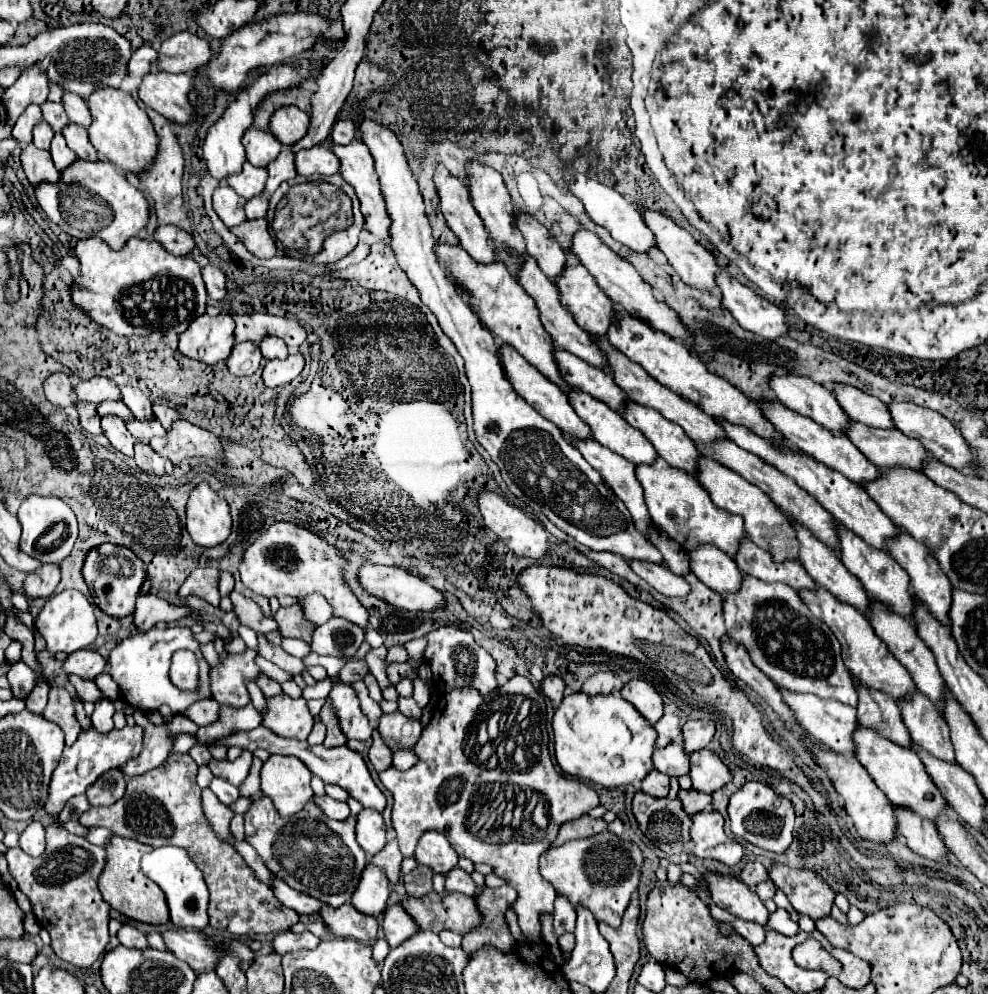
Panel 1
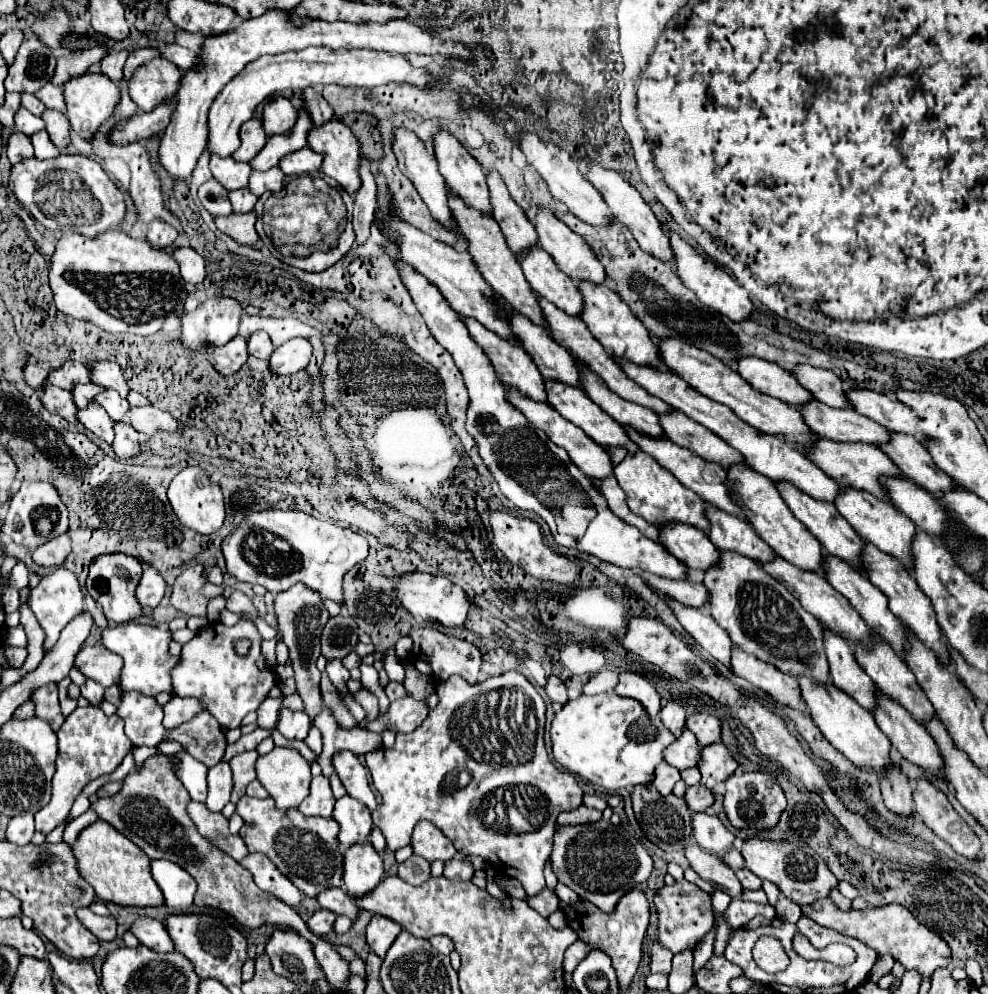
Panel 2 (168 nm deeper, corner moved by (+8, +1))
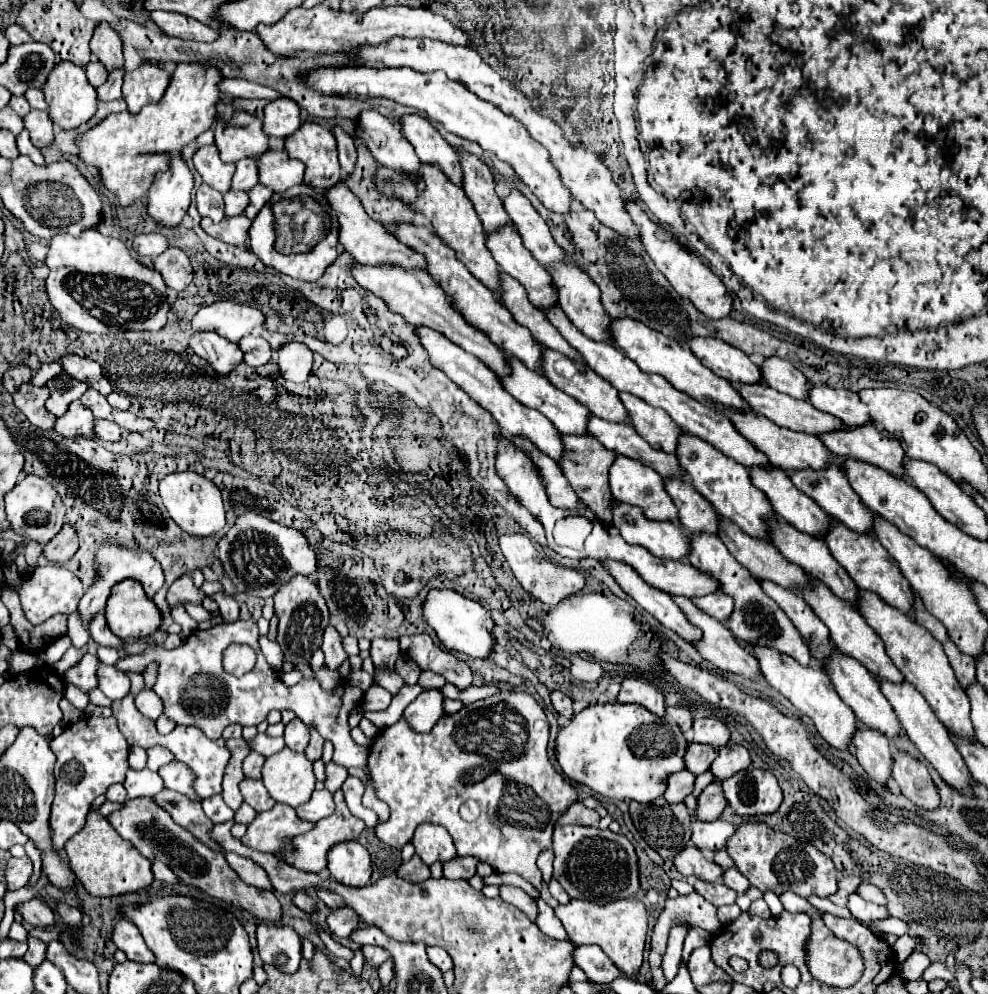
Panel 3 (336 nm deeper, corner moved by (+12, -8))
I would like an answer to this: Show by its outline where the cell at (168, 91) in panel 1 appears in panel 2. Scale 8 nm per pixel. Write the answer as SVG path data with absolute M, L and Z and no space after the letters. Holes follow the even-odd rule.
M154 59L154 63L146 63L134 71L128 81L128 91L142 111L154 111L158 105L168 103L176 95L180 79L182 73L174 63Z

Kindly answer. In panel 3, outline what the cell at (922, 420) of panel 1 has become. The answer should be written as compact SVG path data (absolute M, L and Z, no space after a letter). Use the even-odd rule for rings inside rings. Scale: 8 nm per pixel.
M812 386L808 390L808 402L818 410L836 416L846 426L862 426L864 422L872 422L868 416L868 408L864 408L858 394L850 390Z

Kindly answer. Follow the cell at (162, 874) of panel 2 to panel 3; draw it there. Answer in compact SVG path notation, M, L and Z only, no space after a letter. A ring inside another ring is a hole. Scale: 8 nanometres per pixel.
M154 860L154 862L152 862L152 872L154 872L156 880L160 880L160 882L164 882L164 884L176 884L176 882L178 882L176 874L174 874L162 860Z

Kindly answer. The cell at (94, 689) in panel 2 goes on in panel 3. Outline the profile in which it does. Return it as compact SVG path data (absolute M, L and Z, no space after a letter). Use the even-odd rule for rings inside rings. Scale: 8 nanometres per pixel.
M86 654L76 666L64 672L64 680L68 684L78 686L84 692L90 692L92 688L98 686L98 676L96 676L98 666L100 666L100 660L94 654Z

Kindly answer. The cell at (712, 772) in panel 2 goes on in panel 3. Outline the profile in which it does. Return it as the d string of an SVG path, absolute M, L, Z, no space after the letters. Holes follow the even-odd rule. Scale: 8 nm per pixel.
M726 744L724 748L718 750L718 758L712 764L712 772L716 774L718 780L732 776L740 770L746 770L752 764L750 760L750 752L746 746L742 744Z

